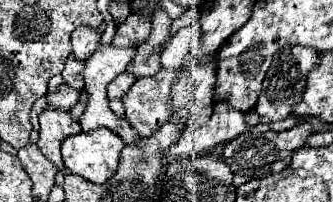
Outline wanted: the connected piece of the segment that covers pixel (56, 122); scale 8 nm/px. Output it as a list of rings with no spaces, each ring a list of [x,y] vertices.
[[[45,107],[45,111],[39,115],[39,123],[41,123],[41,129],[39,129],[39,149],[41,153],[53,161],[59,171],[63,171],[63,159],[61,159],[61,151],[59,151],[59,145],[65,137],[69,135],[75,135],[75,133],[81,133],[81,125],[79,121],[71,119],[69,111],[55,111],[53,107]]]

